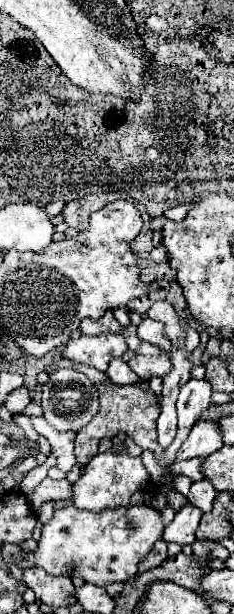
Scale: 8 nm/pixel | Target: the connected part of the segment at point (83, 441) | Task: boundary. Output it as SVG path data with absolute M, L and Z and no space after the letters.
M76 364L76 370L84 372L92 384L96 386L96 390L100 392L100 412L94 416L94 420L76 434L76 442L74 442L74 454L78 464L86 466L86 462L90 458L94 458L94 454L98 454L98 440L102 438L114 438L118 434L126 434L134 440L134 444L138 444L142 450L152 450L156 456L156 462L162 462L162 454L164 448L158 444L158 434L156 434L156 420L160 416L160 400L154 392L146 392L142 390L138 384L128 384L128 386L118 386L112 384L110 378L106 376L106 372L94 370L90 366L84 364Z

